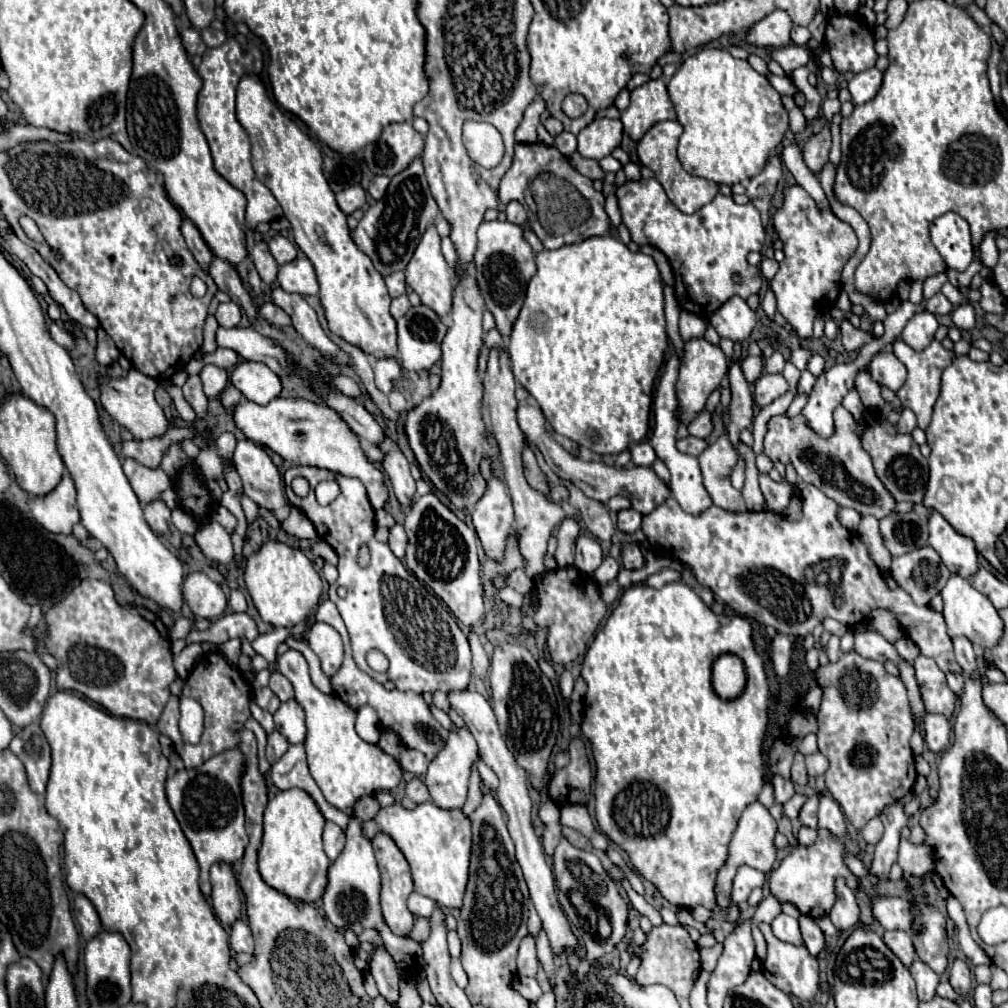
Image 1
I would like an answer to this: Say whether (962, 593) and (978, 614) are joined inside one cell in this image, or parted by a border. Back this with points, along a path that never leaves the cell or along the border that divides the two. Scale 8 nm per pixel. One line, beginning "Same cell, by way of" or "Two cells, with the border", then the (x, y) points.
Same cell, by way of (971, 603)

